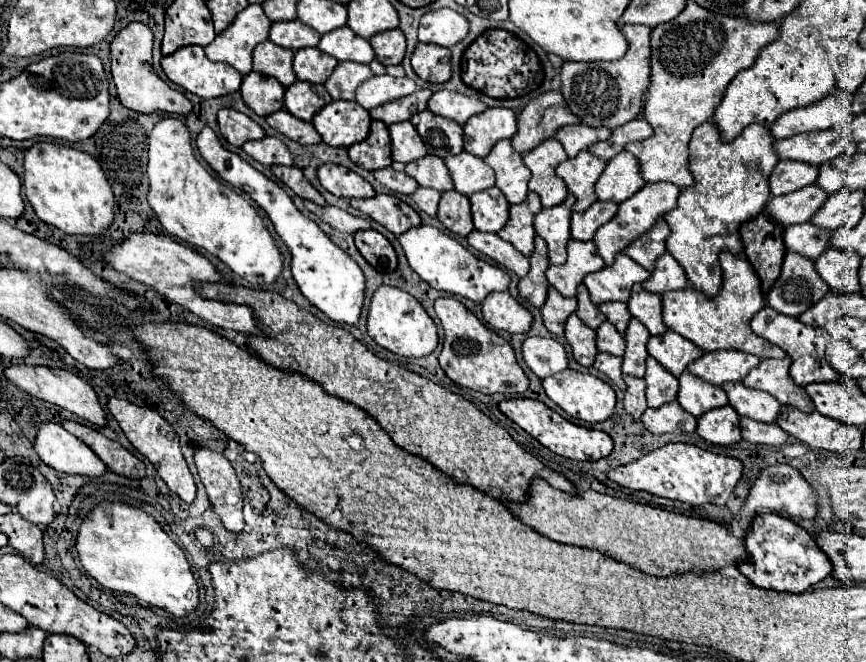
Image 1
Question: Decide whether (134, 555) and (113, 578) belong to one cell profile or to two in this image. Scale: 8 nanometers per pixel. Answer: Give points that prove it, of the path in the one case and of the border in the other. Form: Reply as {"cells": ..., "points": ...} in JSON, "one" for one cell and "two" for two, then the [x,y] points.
{"cells":"one","points":[[109,562],[110,576]]}

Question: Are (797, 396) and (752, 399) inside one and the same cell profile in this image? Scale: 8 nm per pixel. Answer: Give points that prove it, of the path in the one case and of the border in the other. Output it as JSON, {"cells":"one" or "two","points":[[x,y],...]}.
{"cells":"two","points":[[742,381],[747,387],[766,391],[768,394],[773,395],[782,404]]}

